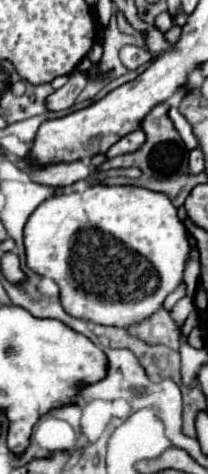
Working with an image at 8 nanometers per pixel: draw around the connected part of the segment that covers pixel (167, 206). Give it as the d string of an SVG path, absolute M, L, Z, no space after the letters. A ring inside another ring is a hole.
M92 185L82 195L78 191L60 191L54 199L46 199L24 227L24 247L26 265L58 283L66 313L90 323L116 327L130 327L162 307L168 293L182 283L184 263L190 255L186 229L170 199L142 187L124 185Z

